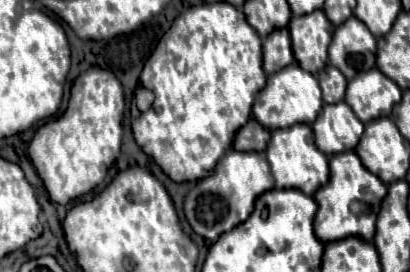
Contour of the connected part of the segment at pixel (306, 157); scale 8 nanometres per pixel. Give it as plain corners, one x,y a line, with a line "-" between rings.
296,124
292,128
272,132
272,140
266,148
266,156
272,168
272,176
276,180
276,188
296,188
312,196
320,186
328,184
330,180
328,156
316,148
314,132
308,124

